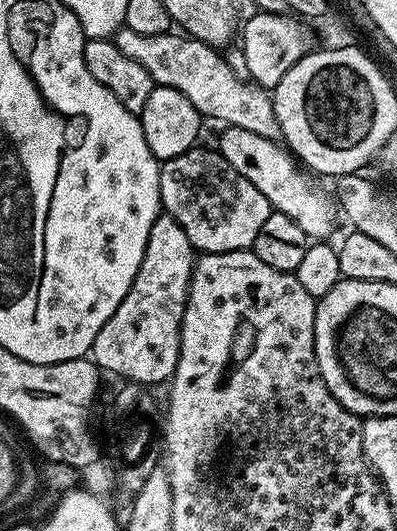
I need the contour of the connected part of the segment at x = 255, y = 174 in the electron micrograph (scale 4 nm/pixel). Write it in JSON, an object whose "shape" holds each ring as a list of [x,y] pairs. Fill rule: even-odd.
{"shape":[[[226,125],[221,139],[215,143],[216,149],[239,172],[239,176],[247,176],[263,196],[267,196],[270,207],[278,214],[286,214],[303,228],[310,239],[325,240],[330,236],[333,225],[339,222],[339,210],[332,201],[325,199],[325,194],[312,182],[314,179],[295,161],[292,153],[280,141],[259,136],[247,128]]]}

